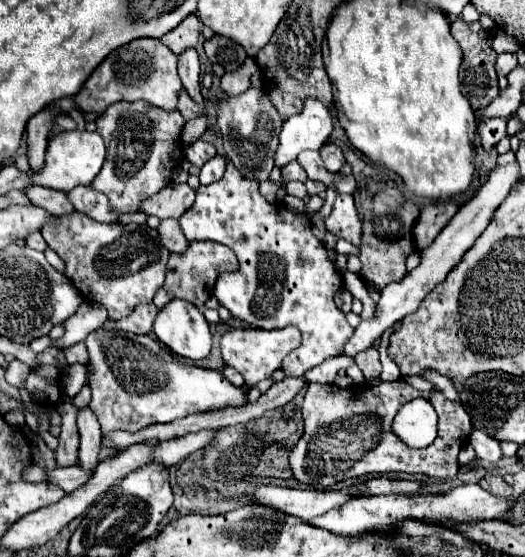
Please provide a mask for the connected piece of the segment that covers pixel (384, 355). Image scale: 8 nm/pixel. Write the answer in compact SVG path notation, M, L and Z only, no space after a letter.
M380 344L378 351L382 364L380 382L395 381L401 378L400 369L396 363L389 357L387 347L389 344Z

